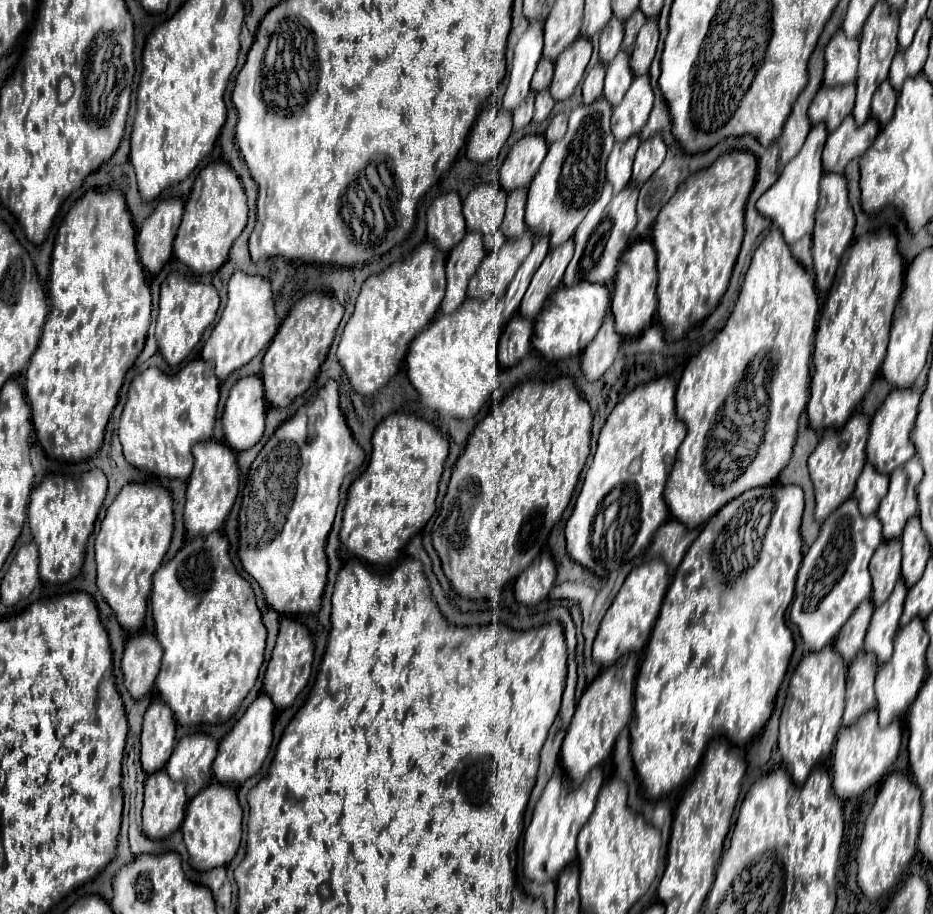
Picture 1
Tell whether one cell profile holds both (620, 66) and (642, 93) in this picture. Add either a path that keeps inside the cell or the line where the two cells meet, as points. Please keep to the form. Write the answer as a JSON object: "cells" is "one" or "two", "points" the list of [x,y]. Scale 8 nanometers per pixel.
{"cells":"two","points":[[613,107],[616,107],[618,106],[618,104],[620,104],[622,98],[624,97],[624,94],[626,94],[628,88],[632,85],[635,76]]}

